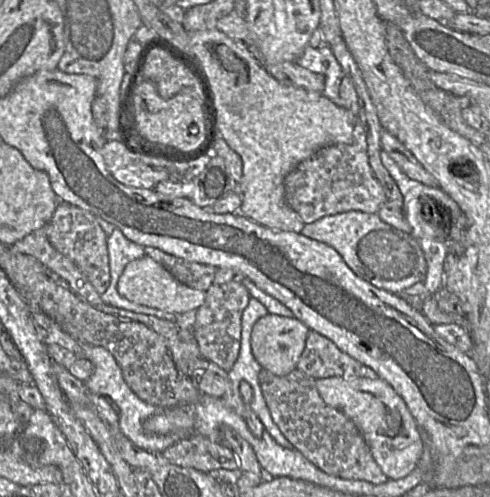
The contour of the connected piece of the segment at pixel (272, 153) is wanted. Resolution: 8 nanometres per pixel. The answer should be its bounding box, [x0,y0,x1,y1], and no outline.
[188,29,357,233]

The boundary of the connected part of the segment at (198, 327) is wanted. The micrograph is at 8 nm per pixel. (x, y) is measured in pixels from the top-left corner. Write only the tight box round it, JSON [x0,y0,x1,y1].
[194,281,251,372]

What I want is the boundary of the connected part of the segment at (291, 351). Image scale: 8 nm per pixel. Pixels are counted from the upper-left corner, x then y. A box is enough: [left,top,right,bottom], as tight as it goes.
[251,314,310,376]

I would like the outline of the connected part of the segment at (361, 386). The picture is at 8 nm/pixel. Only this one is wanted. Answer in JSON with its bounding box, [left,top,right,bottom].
[316,377,424,479]

